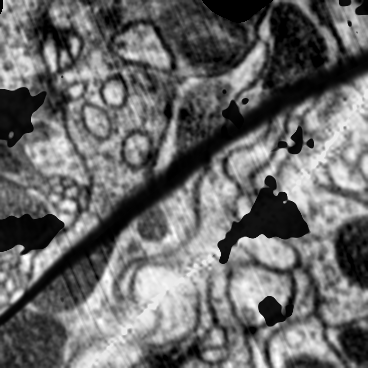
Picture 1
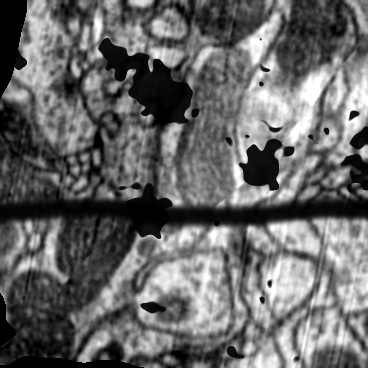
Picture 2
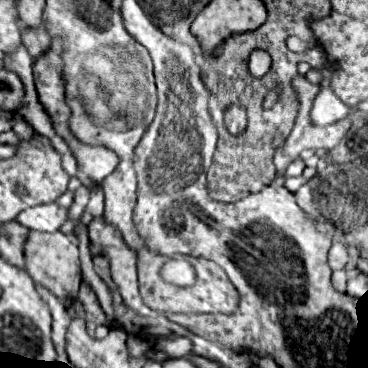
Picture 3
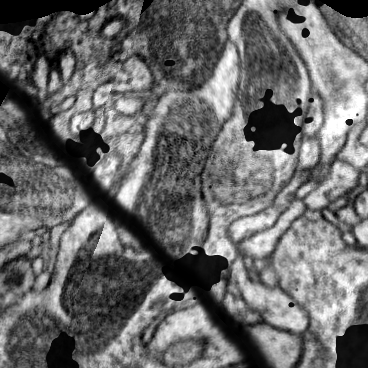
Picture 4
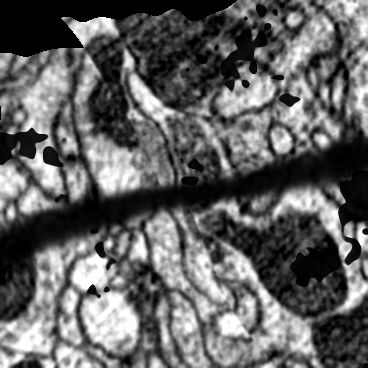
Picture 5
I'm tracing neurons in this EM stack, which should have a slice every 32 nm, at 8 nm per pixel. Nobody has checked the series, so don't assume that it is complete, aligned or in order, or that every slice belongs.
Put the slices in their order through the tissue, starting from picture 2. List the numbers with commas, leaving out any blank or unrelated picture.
2, 4, 1, 5, 3

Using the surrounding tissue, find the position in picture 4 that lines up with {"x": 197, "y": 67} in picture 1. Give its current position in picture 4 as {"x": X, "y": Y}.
{"x": 178, "y": 83}

